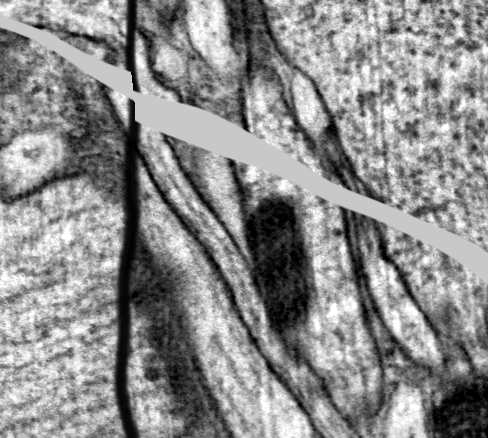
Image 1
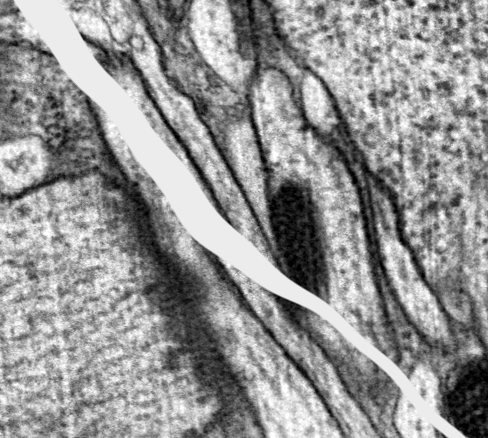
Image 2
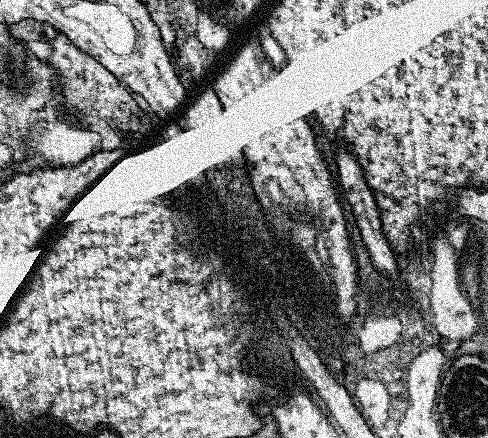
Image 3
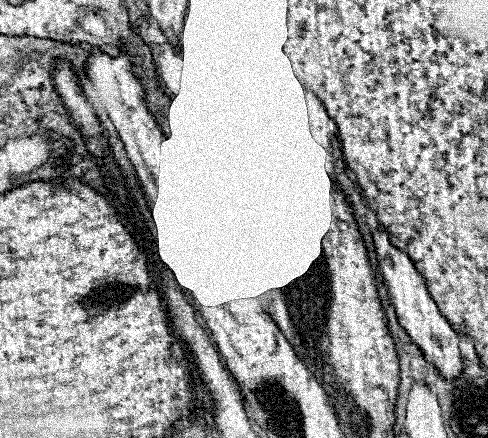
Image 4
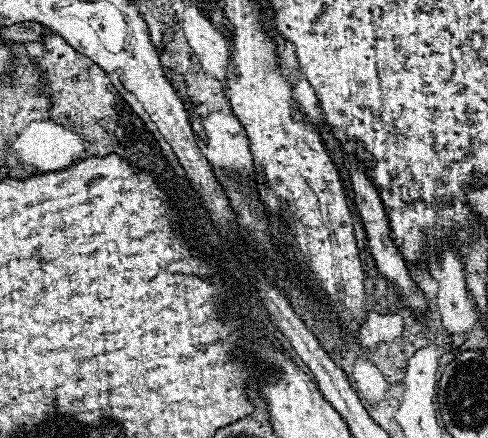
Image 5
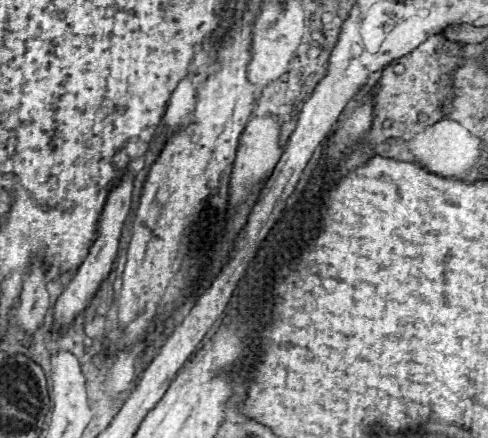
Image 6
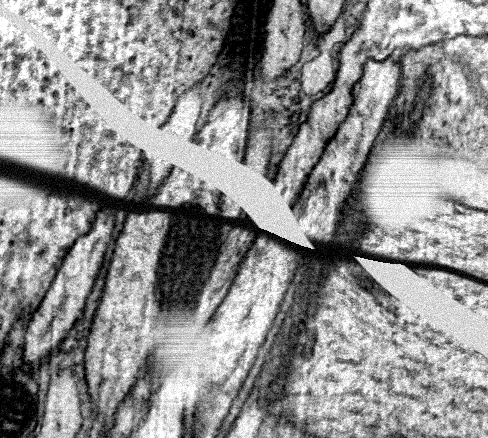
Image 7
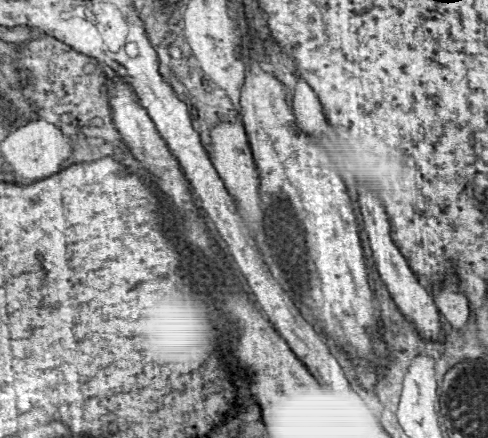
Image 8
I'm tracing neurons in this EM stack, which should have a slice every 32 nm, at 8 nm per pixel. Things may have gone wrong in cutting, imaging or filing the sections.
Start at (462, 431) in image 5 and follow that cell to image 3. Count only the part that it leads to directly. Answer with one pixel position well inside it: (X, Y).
(476, 404)

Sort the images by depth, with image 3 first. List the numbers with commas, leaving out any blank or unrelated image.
3, 5, 6, 8, 2, 1, 7, 4

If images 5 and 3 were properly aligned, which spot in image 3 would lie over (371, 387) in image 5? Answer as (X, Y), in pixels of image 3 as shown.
(374, 402)

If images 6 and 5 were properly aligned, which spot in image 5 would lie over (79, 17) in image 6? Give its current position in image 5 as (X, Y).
(408, 17)

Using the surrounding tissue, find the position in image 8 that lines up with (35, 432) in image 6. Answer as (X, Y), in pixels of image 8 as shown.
(452, 432)

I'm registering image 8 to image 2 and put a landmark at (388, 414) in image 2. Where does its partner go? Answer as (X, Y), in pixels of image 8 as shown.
(392, 410)

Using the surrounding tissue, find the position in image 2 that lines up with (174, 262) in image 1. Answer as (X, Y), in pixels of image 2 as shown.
(180, 263)

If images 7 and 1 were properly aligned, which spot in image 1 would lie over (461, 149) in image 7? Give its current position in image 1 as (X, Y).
(29, 125)

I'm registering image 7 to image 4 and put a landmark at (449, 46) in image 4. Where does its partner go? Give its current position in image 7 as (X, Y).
(31, 69)

